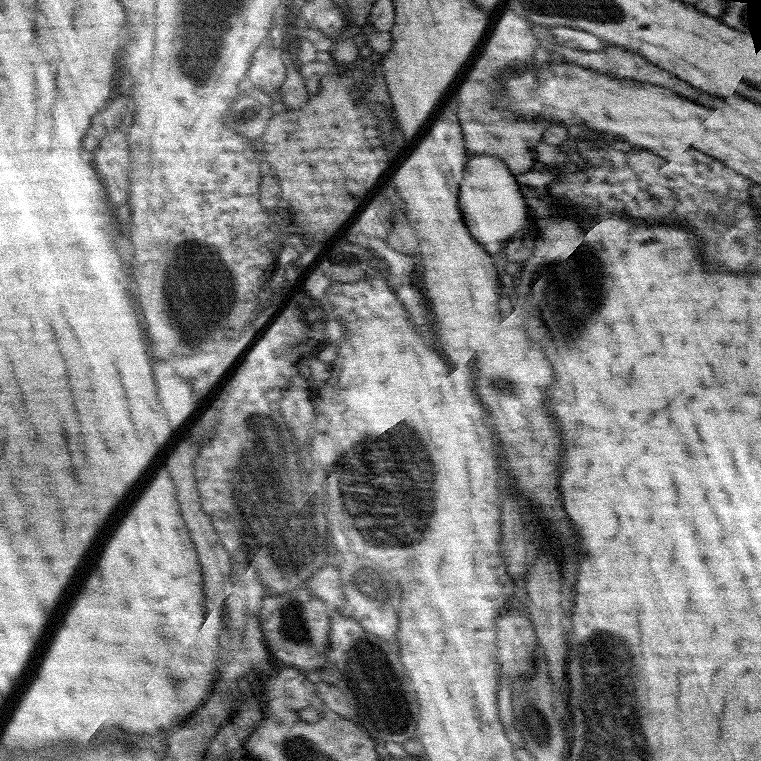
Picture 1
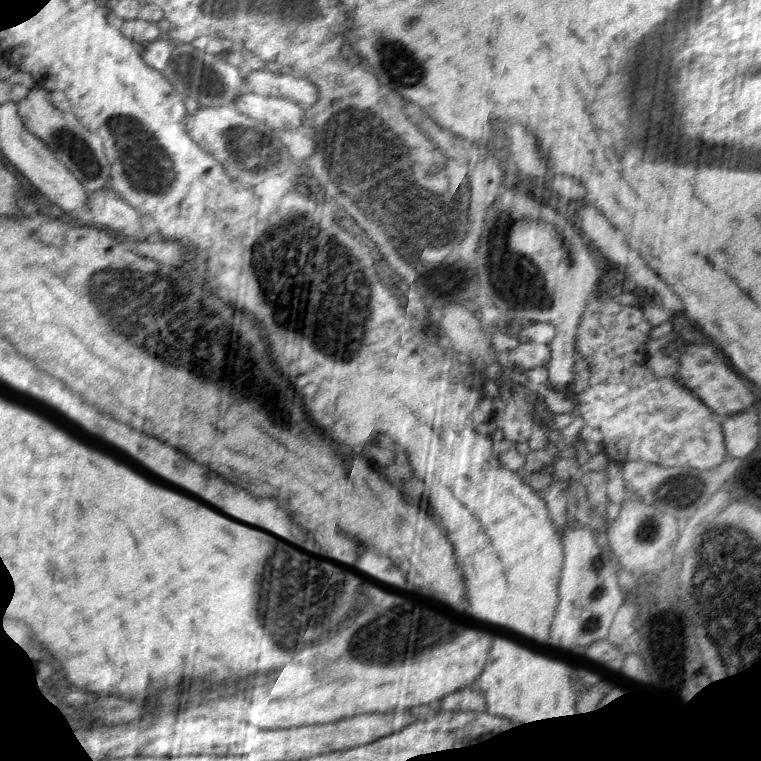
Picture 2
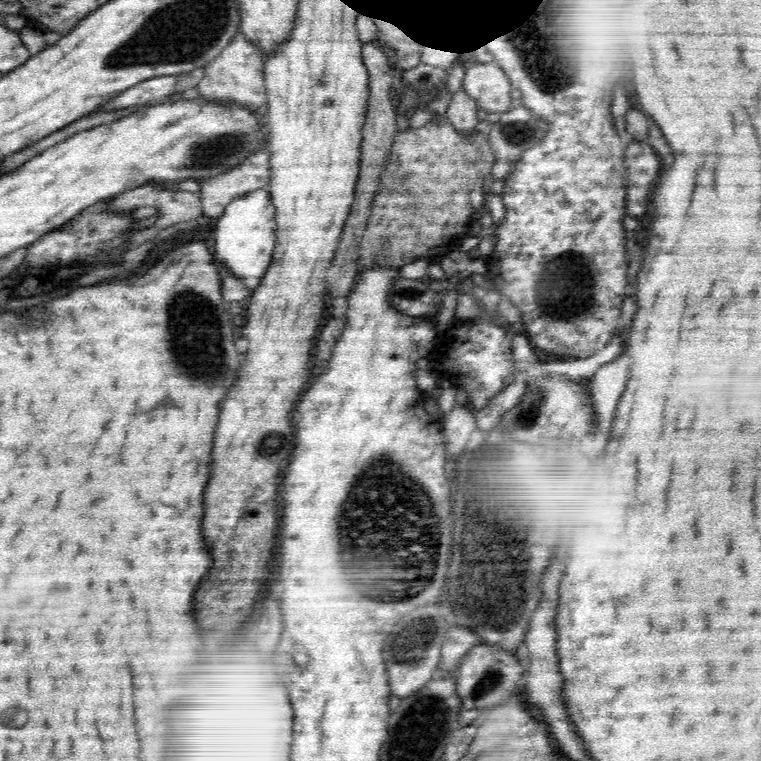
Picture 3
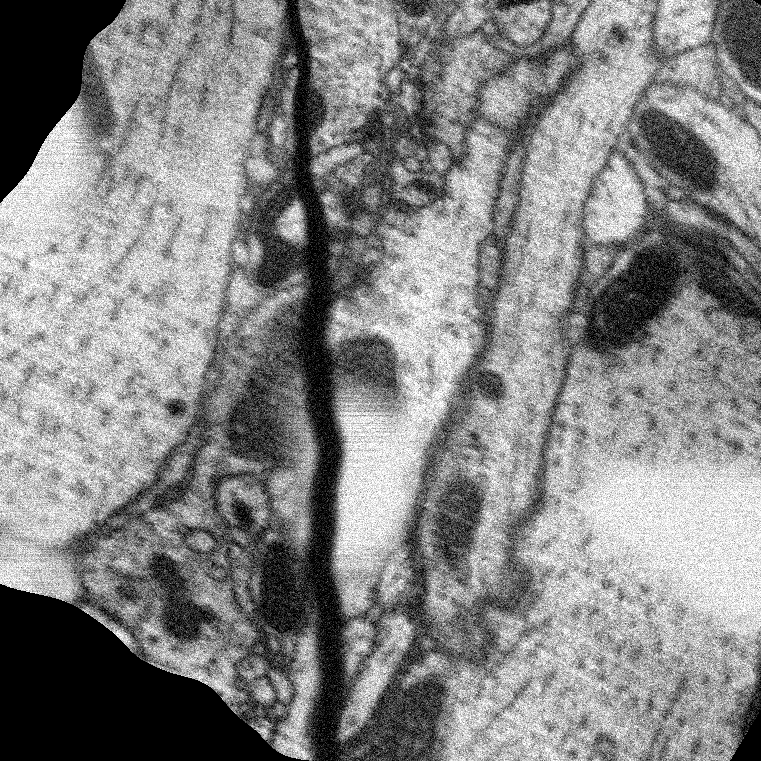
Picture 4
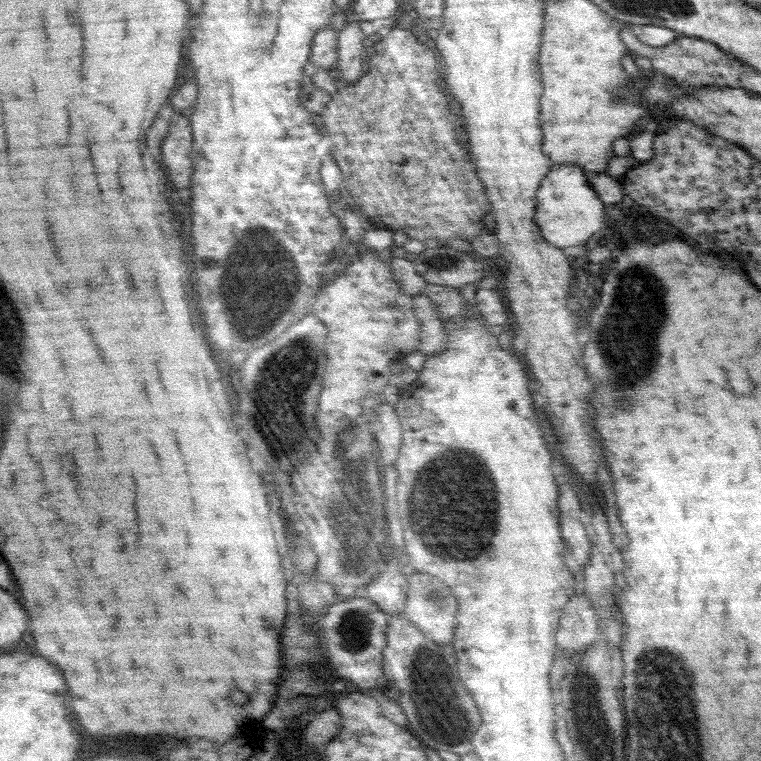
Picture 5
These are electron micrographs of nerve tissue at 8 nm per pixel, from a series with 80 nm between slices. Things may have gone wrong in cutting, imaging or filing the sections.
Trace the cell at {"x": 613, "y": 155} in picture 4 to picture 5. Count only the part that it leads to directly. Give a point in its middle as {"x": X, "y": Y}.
{"x": 569, "y": 213}

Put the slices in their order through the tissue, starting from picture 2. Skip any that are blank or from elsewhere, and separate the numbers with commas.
2, 4, 3, 1, 5

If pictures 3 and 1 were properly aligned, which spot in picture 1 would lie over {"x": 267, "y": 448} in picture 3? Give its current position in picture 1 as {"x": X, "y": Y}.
{"x": 503, "y": 387}

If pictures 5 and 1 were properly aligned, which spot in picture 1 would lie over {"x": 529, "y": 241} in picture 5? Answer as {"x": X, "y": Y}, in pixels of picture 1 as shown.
{"x": 448, "y": 243}

